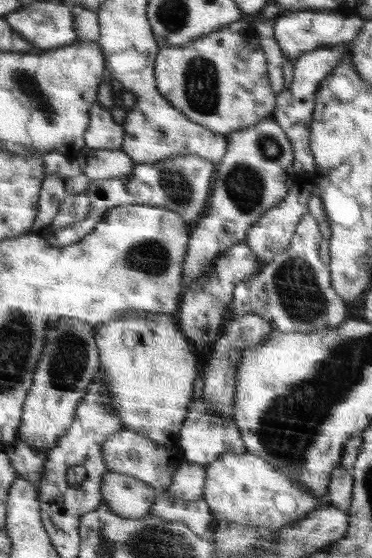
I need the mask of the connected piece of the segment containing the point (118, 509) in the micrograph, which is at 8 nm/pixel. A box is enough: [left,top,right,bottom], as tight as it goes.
[101,470,158,519]

